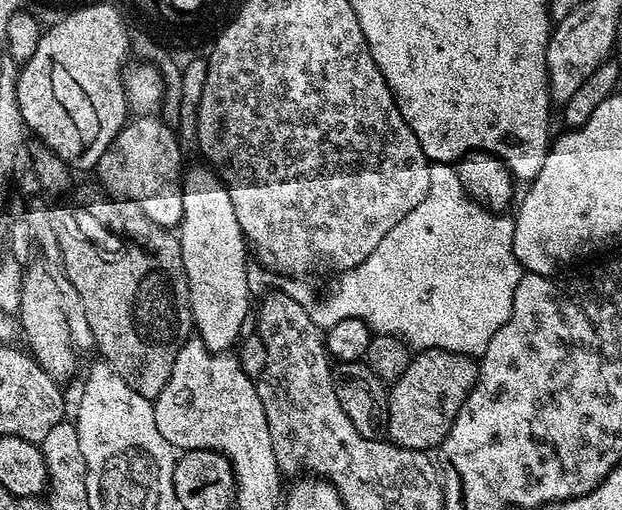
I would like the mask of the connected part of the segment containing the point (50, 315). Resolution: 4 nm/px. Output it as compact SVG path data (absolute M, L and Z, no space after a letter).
M34 259L22 270L22 286L16 321L20 335L26 339L28 353L34 361L57 383L70 381L78 373L79 350L74 348L72 335L68 331L67 320L63 314L62 296L51 278L48 268L41 259Z

